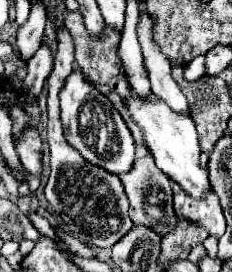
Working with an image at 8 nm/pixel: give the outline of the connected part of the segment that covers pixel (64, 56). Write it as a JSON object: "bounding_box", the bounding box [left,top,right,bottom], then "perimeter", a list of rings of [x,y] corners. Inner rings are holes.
{"bounding_box":[44,25,134,249],"perimeter":[[[62,25],[58,29],[58,51],[54,55],[54,69],[48,77],[48,145],[52,173],[48,177],[44,195],[54,215],[72,217],[72,219],[56,219],[58,227],[62,227],[66,233],[78,237],[90,247],[104,249],[118,243],[134,223],[128,217],[128,199],[124,195],[124,187],[118,175],[106,173],[106,169],[98,169],[98,165],[90,165],[78,153],[78,149],[74,149],[64,137],[58,107],[58,91],[62,87],[62,81],[70,75],[72,69],[74,69],[74,39],[70,37],[70,31]]]}

